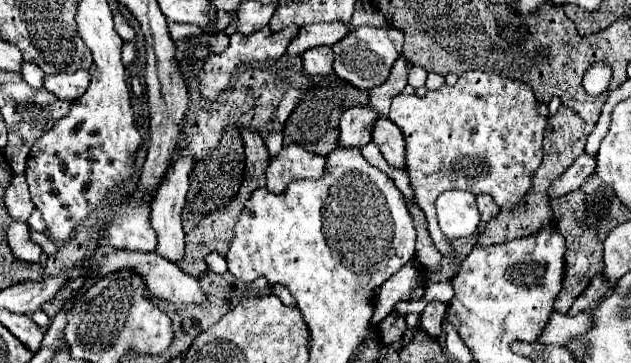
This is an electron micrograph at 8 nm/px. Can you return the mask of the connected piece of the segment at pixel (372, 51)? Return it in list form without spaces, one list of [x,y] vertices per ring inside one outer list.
[[[360,26],[332,46],[332,50],[334,50],[334,72],[342,80],[354,84],[360,90],[372,90],[388,78],[394,60],[402,54],[402,44],[404,44],[404,36],[402,36],[402,32],[398,32],[398,28],[392,28],[392,26],[384,26],[384,28]]]

